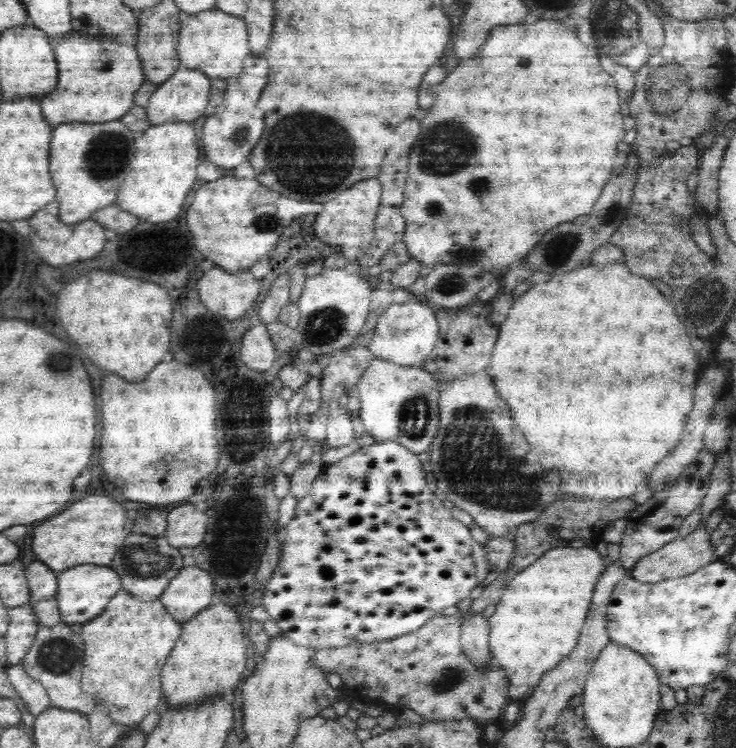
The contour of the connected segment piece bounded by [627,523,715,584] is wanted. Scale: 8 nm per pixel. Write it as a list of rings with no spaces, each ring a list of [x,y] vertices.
[[[701,523],[690,536],[676,538],[676,540],[672,540],[672,542],[662,546],[660,550],[642,557],[627,573],[627,577],[636,579],[642,584],[652,584],[690,576],[696,570],[700,570],[704,565],[710,564],[715,560],[714,550],[715,547],[710,541],[710,535],[706,532],[704,523]]]

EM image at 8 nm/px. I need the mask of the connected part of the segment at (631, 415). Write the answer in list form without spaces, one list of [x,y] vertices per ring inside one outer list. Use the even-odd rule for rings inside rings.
[[[612,262],[604,266],[577,267],[576,269],[559,276],[552,276],[544,283],[534,284],[528,291],[520,295],[509,310],[510,316],[505,318],[504,324],[498,326],[498,338],[492,348],[492,360],[488,366],[488,373],[494,378],[494,386],[500,392],[500,396],[508,402],[512,410],[512,418],[518,424],[520,430],[524,430],[526,440],[530,442],[532,450],[548,470],[560,470],[560,492],[574,494],[574,496],[586,496],[587,500],[600,498],[592,484],[606,484],[606,480],[622,480],[622,478],[634,478],[634,476],[648,476],[650,470],[666,458],[678,442],[682,440],[682,430],[686,426],[686,418],[694,406],[694,387],[697,386],[698,365],[701,362],[696,351],[690,343],[690,335],[680,324],[676,316],[674,302],[668,298],[646,277],[632,274],[624,263]]]

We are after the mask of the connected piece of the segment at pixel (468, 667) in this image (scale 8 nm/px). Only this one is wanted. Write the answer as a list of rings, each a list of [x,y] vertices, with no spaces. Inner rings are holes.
[[[436,616],[425,626],[374,644],[360,644],[356,648],[344,646],[344,648],[330,648],[315,652],[311,664],[322,669],[326,676],[336,673],[346,686],[354,688],[360,698],[370,700],[382,700],[390,706],[404,706],[411,708],[425,721],[438,720],[466,720],[484,719],[488,723],[494,723],[502,715],[502,710],[510,700],[510,681],[502,666],[486,665],[476,667],[463,652],[460,643],[461,620],[456,616]]]

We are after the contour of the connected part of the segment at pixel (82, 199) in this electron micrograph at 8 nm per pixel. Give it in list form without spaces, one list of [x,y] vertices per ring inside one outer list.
[[[124,122],[64,124],[54,130],[50,148],[50,174],[58,190],[60,220],[66,224],[90,219],[95,210],[116,202],[116,194],[126,174],[130,174],[130,158],[134,154],[134,132]]]

